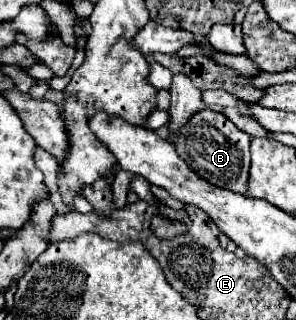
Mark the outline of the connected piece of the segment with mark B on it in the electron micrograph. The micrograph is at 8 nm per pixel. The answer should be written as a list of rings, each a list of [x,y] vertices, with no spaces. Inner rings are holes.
[[[205,109],[195,113],[189,123],[179,133],[177,153],[187,161],[187,165],[205,181],[229,189],[233,193],[247,193],[249,177],[249,143],[251,137],[239,131],[225,115]]]

